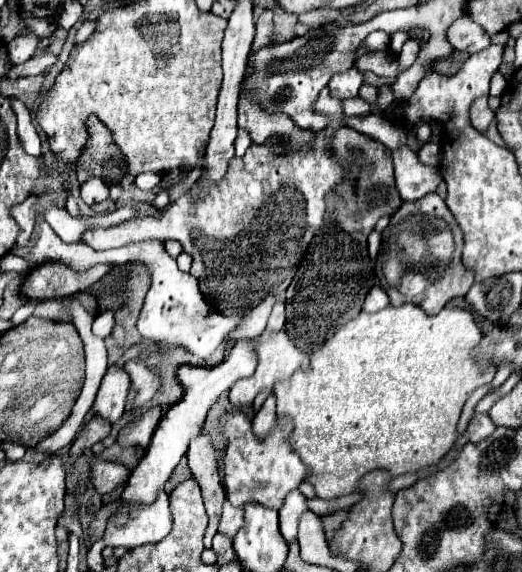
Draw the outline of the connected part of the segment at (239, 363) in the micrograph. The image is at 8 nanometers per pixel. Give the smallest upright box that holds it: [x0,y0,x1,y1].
[122,338,258,502]

